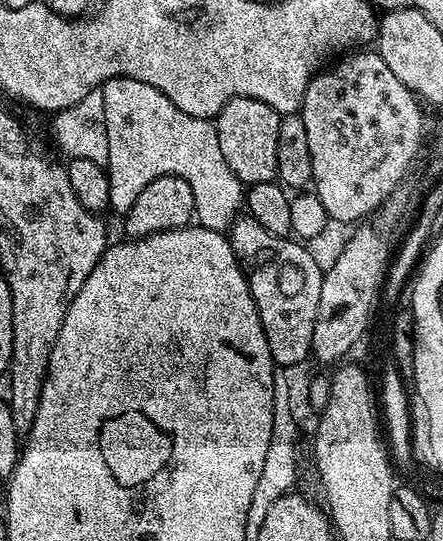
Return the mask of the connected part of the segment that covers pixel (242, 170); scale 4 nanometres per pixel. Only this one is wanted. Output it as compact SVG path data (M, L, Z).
M250 97L231 99L214 117L222 157L226 157L226 165L230 165L241 184L270 183L277 178L278 125L281 118L277 108L266 105L263 99Z

